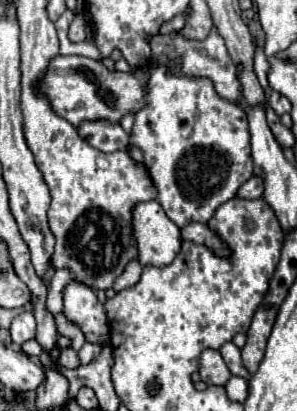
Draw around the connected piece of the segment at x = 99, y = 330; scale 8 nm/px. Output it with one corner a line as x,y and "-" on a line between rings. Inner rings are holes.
72,279
62,291
62,295
64,295
64,315
84,331
86,339
100,343
108,341
106,309
96,299
96,293
88,285

